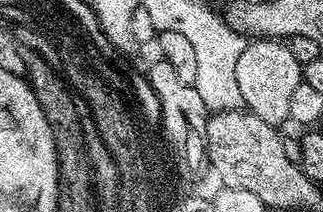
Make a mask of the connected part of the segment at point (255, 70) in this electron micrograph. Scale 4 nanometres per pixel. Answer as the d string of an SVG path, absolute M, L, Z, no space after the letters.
M260 38L246 43L237 59L237 83L242 105L252 114L261 116L265 124L279 128L289 119L289 103L297 84L303 82L303 63L289 52L286 41L274 38Z

